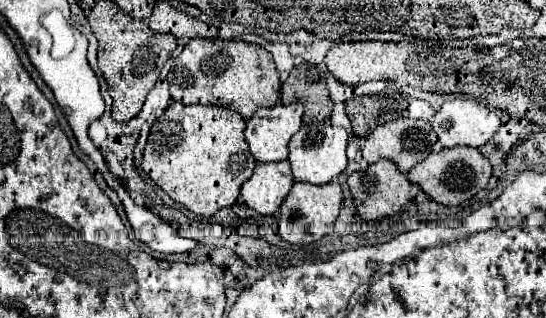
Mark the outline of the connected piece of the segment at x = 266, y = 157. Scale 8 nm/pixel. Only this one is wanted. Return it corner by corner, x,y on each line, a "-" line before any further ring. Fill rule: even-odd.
303,104
259,108
247,122
245,140
257,162
279,162
289,154
289,140
301,128

